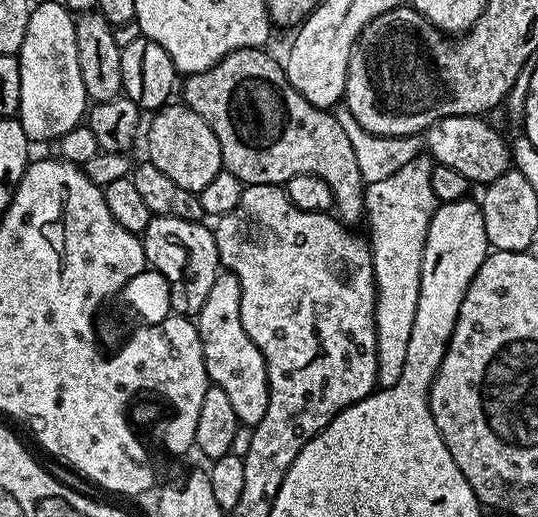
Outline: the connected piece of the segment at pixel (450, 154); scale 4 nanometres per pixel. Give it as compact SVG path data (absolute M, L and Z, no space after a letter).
M479 115L442 118L426 130L427 155L436 164L458 170L458 174L462 174L473 185L486 186L510 168L509 141L504 141L494 129L487 119Z

